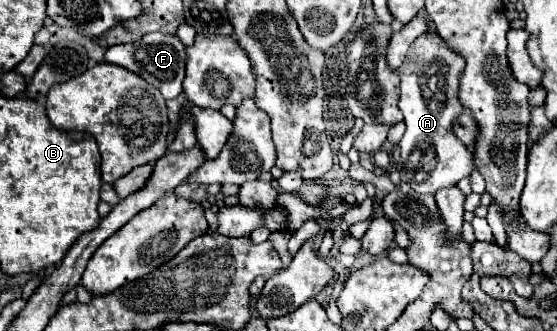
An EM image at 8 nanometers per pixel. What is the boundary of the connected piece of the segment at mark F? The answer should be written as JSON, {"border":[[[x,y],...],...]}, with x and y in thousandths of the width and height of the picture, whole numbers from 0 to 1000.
{"border":[[[273,97],[273,103],[262,103],[251,127],[197,139],[190,151],[187,181],[197,193],[212,193],[219,205],[230,205],[233,218],[255,230],[266,254],[284,266],[298,302],[312,302],[327,284],[334,163],[330,163],[330,139],[320,121],[320,109],[298,109],[287,97]]]}

